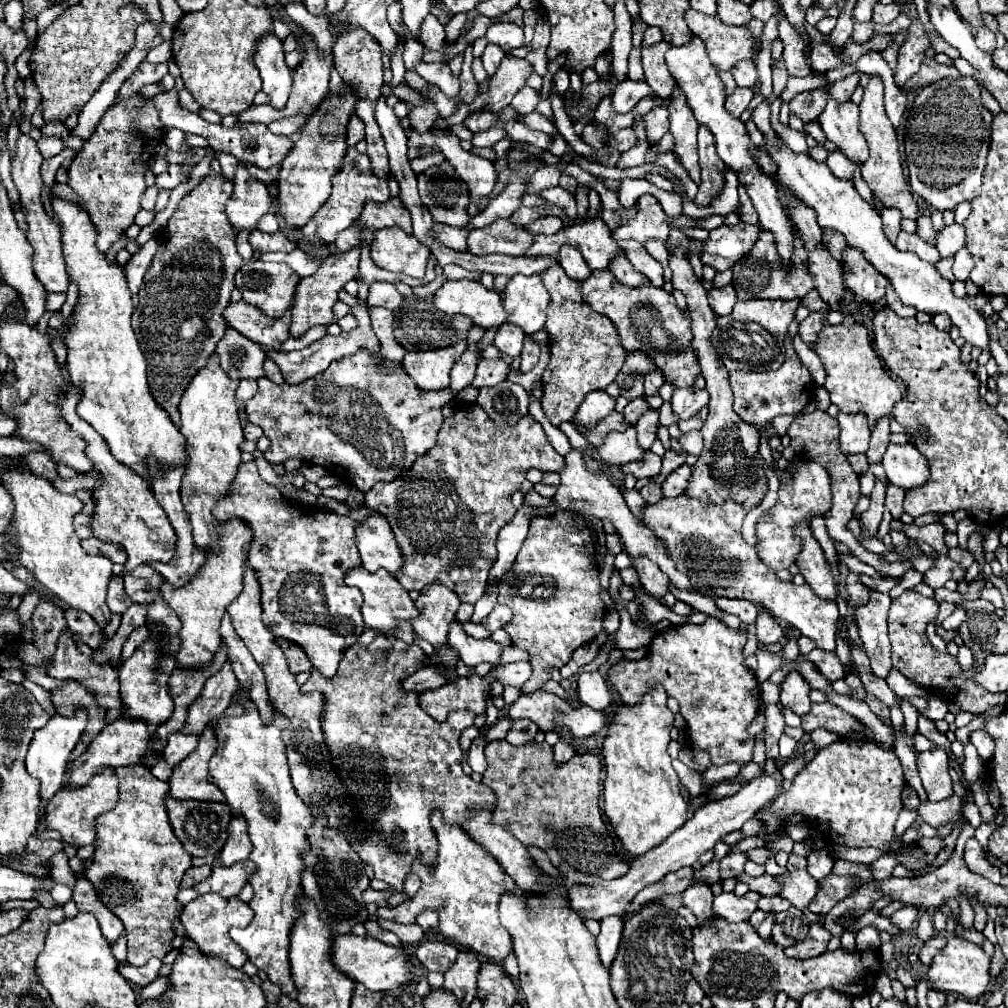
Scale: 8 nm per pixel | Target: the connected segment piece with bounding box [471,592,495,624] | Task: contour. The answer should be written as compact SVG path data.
M495 592L489 594L489 596L483 596L483 598L475 604L475 612L473 612L473 616L471 616L471 622L477 622L477 624L479 624L493 608L495 608Z

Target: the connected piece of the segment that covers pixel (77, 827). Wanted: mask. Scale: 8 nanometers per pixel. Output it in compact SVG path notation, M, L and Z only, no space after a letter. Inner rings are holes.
M105 770L99 776L95 776L83 790L59 790L45 808L45 824L47 830L57 830L61 834L61 840L65 844L73 844L77 848L89 846L95 840L95 818L107 810L115 808L115 802L119 802L117 796L117 778L113 770Z

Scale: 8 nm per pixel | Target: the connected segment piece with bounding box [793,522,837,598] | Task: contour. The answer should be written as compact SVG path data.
M799 522L799 526L795 526L793 532L801 540L801 552L795 560L799 572L811 584L815 594L819 594L821 598L835 598L835 580L829 572L829 564L823 556L823 550L809 528L809 522Z

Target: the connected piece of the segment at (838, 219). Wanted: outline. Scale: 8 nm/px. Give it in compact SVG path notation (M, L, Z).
M767 142L761 144L761 148L765 148L773 162L777 164L777 180L789 188L797 198L801 198L807 206L815 208L817 212L817 222L823 230L831 228L837 230L845 236L847 244L851 248L857 248L863 252L863 256L879 270L883 272L883 276L891 282L895 294L899 296L899 300L907 306L915 306L919 312L927 312L927 314L939 314L945 312L951 316L951 322L961 330L961 336L971 344L977 346L981 350L989 348L989 332L987 332L987 324L983 314L973 308L965 298L957 298L951 292L951 282L947 282L933 264L923 262L921 258L917 258L911 252L903 252L897 250L887 236L883 234L881 228L881 218L879 212L869 206L855 190L855 186L847 180L839 180L831 174L831 170L827 168L827 164L823 162L815 162L813 158L805 156L805 154L795 154L791 152L785 144L781 146L771 146Z

